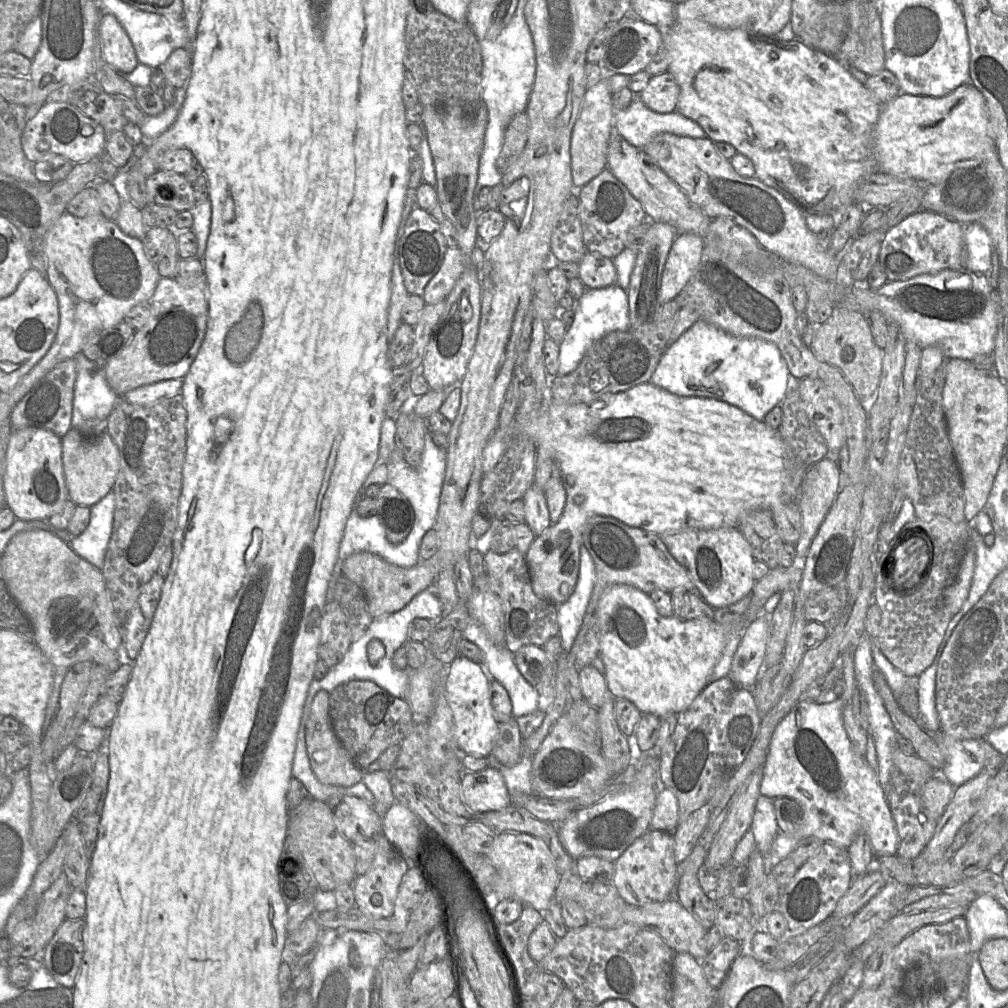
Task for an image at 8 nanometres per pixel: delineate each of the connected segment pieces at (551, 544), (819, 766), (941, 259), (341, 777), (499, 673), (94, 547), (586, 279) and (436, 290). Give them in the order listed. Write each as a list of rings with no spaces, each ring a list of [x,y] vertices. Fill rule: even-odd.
[[[650,381],[634,386],[626,391],[606,394],[592,404],[549,404],[541,406],[536,417],[528,426],[528,434],[533,438],[536,448],[547,449],[557,461],[566,489],[566,505],[560,519],[551,524],[531,544],[525,558],[530,571],[535,594],[555,605],[565,602],[573,593],[579,575],[580,546],[585,522],[593,515],[613,517],[624,524],[646,530],[657,535],[675,533],[686,529],[717,529],[720,527],[739,527],[746,514],[756,510],[771,510],[781,504],[797,501],[800,487],[789,475],[785,447],[778,433],[759,421],[725,402],[699,396],[678,396],[652,384]]]
[[[843,653],[840,657],[843,663],[842,678],[846,686],[844,692],[828,704],[801,699],[777,725],[769,744],[763,764],[760,794],[772,799],[792,798],[803,809],[803,820],[797,832],[793,835],[780,832],[774,839],[771,856],[775,861],[788,857],[799,842],[809,837],[816,837],[823,842],[830,842],[847,849],[860,833],[869,836],[874,858],[875,856],[893,856],[897,853],[899,837],[887,801],[886,790],[879,782],[878,772],[869,765],[865,757],[860,757],[853,751],[844,727],[843,709],[851,702],[856,679],[853,653]]]
[[[918,210],[904,218],[886,232],[881,243],[878,262],[885,270],[887,280],[903,281],[921,274],[965,267],[963,227],[960,222],[933,211]]]
[[[324,690],[318,691],[312,701],[305,728],[305,741],[311,769],[321,783],[351,787],[362,780],[364,770],[349,756],[333,730],[329,714],[329,693]]]
[[[470,619],[463,638],[478,646],[485,655],[485,668],[491,679],[498,681],[508,692],[513,717],[518,718],[538,709],[538,692],[519,672],[513,654],[504,646],[492,642],[485,629]]]
[[[111,490],[90,507],[90,521],[86,529],[70,541],[73,551],[93,566],[102,569],[112,535],[115,496]]]
[[[586,252],[578,263],[579,279],[586,289],[601,289],[616,285],[617,272],[613,260],[599,253]]]
[[[449,248],[438,271],[424,288],[422,298],[426,304],[446,301],[456,282],[464,272],[469,261],[457,248]]]

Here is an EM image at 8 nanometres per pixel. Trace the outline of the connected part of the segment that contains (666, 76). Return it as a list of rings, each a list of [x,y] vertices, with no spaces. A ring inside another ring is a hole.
[[[666,71],[651,76],[646,88],[637,96],[652,111],[670,113],[676,110],[679,94],[674,76]]]

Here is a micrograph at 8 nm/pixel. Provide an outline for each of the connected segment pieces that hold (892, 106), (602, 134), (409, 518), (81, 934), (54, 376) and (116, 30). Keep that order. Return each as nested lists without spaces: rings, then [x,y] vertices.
[[[966,83],[943,97],[901,93],[883,104],[872,147],[880,171],[938,185],[959,168],[982,164],[986,142],[993,143],[985,98],[975,86]]]
[[[606,75],[585,92],[579,115],[572,130],[570,143],[571,174],[575,189],[580,189],[607,168],[608,144],[615,115],[611,97]]]
[[[386,483],[375,497],[380,521],[388,541],[400,544],[413,528],[415,514],[407,500],[394,486]]]
[[[84,918],[65,919],[39,957],[59,984],[73,988],[84,957],[86,922]]]
[[[73,358],[58,363],[14,406],[10,414],[11,432],[26,428],[45,429],[63,437],[71,428],[76,366]]]
[[[101,11],[98,34],[106,63],[120,73],[132,72],[139,61],[130,38],[112,13]]]

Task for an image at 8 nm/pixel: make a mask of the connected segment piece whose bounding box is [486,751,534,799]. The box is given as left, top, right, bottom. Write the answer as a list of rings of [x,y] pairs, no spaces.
[[[523,751],[518,763],[512,767],[501,764],[491,753],[486,757],[486,760],[488,767],[497,769],[503,776],[511,799],[517,796],[534,796],[531,790],[533,755]]]

